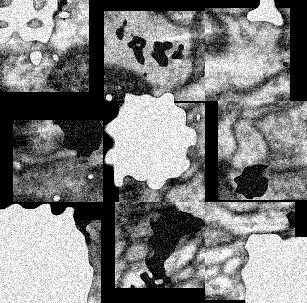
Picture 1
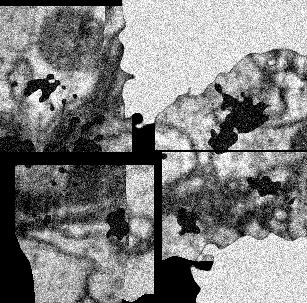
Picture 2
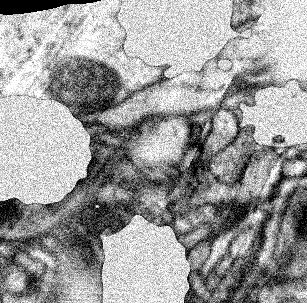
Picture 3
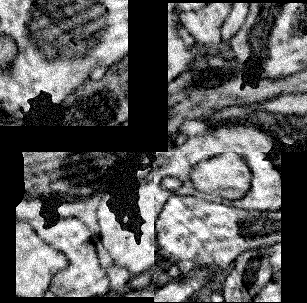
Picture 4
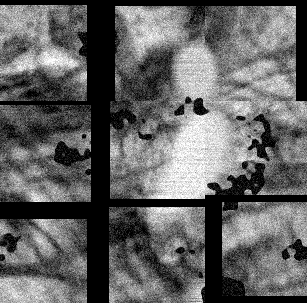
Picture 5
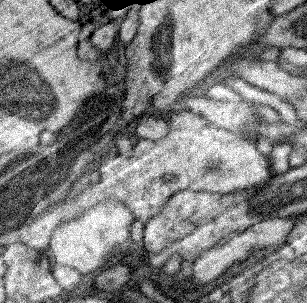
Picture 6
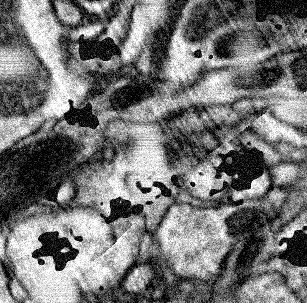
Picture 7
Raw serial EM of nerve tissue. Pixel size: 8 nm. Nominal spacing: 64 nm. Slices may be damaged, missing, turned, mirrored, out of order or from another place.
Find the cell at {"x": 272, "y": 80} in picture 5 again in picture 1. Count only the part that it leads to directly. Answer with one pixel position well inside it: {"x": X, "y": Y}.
{"x": 247, "y": 56}

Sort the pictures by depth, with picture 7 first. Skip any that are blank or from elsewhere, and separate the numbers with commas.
7, 4, 2, 6, 5, 3, 1

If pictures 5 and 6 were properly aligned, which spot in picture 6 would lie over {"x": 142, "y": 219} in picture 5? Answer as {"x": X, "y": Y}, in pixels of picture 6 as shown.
{"x": 140, "y": 237}

